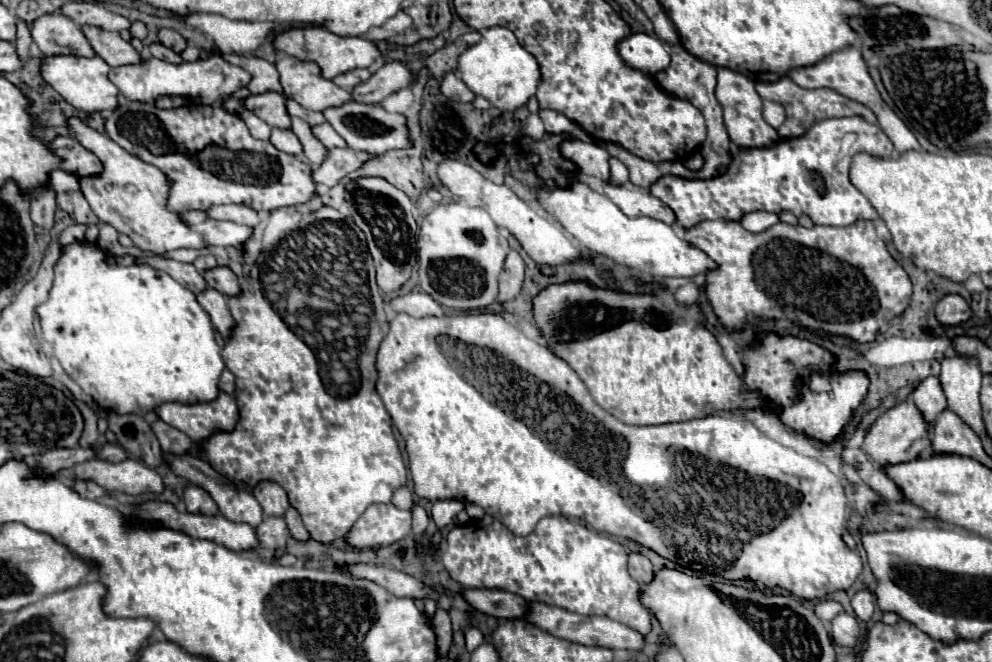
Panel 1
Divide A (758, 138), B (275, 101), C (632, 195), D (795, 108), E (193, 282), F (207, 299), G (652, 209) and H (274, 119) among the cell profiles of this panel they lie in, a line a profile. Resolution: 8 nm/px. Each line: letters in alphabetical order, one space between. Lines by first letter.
A
B H
C G
D
E
F

